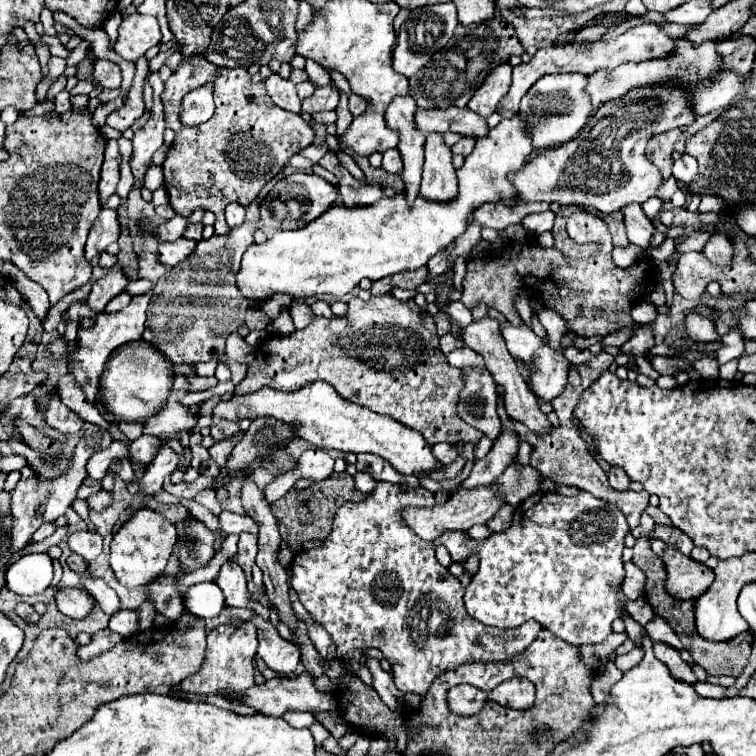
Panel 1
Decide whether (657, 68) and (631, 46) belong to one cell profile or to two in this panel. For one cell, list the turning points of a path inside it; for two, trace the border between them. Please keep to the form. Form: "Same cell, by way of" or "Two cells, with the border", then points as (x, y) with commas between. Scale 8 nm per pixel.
Two cells, with the border (586, 74), (594, 73), (602, 68), (614, 69), (626, 62), (666, 58), (666, 56), (669, 56), (674, 51), (675, 39)

